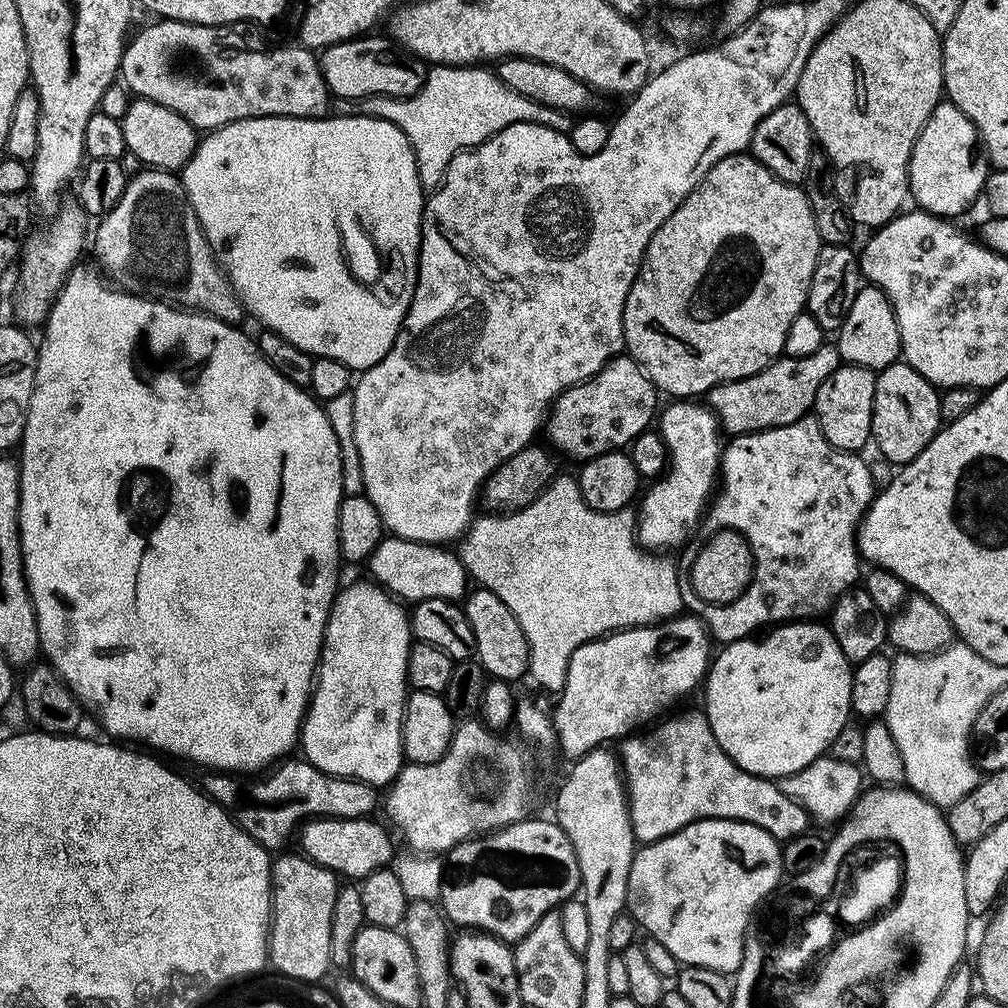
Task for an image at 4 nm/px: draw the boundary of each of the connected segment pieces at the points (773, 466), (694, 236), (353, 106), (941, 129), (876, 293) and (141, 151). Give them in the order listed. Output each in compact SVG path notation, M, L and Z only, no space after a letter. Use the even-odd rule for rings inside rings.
M809 414L802 417L798 422L790 422L790 426L778 426L765 432L750 432L747 436L731 437L723 445L720 454L720 475L718 477L718 491L714 499L709 503L699 528L692 534L692 539L684 545L679 553L676 577L682 594L684 608L691 615L699 617L707 625L708 631L720 642L731 642L751 637L755 628L763 624L776 626L781 622L808 622L813 618L829 611L836 599L842 593L847 592L861 579L860 564L862 557L856 546L856 533L863 520L865 512L872 504L874 495L874 481L869 468L869 461L863 460L863 455L844 452L836 449L826 442L826 438L820 429L820 423L816 421L815 415ZM708 584L720 584L717 588L708 589Z
M751 153L724 156L711 167L694 191L675 208L674 214L670 214L670 218L662 222L662 226L646 246L640 269L630 286L630 294L626 294L624 347L627 355L640 364L661 393L669 392L672 395L669 397L672 398L700 398L714 386L753 376L783 353L790 322L794 322L794 318L798 318L798 314L805 311L810 278L814 274L814 266L820 257L821 247L818 226L814 226L814 214L808 201L808 194L803 187L787 184L785 180L778 179Z
M432 66L428 69L426 82L412 96L367 96L361 100L333 99L330 104L331 111L337 116L376 116L379 120L388 120L406 134L410 146L416 155L418 178L425 190L435 190L440 187L444 178L444 171L454 154L463 148L472 148L489 140L494 134L506 130L511 124L545 124L547 128L563 129L563 111L547 108L544 104L534 102L522 94L507 88L495 71L484 66Z
M942 102L930 114L926 126L914 142L908 167L911 199L916 199L923 211L934 216L960 218L956 216L962 215L975 200L981 199L989 171L988 158L982 151L974 122L970 122L958 106Z
M861 287L858 298L854 298L854 306L850 306L850 314L846 314L846 322L842 322L840 331L835 333L834 343L841 361L856 367L879 370L901 359L898 322L888 295L881 288Z
M136 98L129 103L123 117L119 119L122 126L122 138L126 138L126 146L131 155L136 155L141 165L165 170L180 170L196 152L198 129L182 114L173 108L158 106L158 102L150 102Z

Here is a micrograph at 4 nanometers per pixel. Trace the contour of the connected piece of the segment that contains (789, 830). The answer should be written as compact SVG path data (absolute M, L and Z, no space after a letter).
M703 711L688 712L685 716L672 716L669 720L661 719L659 722L653 723L649 732L639 734L631 734L623 737L619 741L618 746L618 763L622 769L624 778L624 786L626 789L626 797L628 799L628 816L632 819L632 834L636 837L641 845L653 844L656 840L666 838L670 834L674 834L678 830L682 830L687 824L692 824L696 820L745 820L748 824L758 826L762 830L769 832L775 840L787 842L793 840L795 836L805 835L809 831L810 817L806 809L798 806L798 802L794 802L790 797L784 796L780 789L779 783L773 782L771 779L762 776L752 776L746 770L742 770L734 761L727 756L722 750L722 746L718 746L718 738L714 738L714 730L710 730L710 722Z

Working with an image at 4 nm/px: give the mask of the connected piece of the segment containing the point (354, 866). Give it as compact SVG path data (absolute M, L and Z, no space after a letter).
M318 816L303 821L298 828L299 851L318 866L335 872L337 877L349 876L352 882L359 882L365 876L385 867L392 856L387 834L374 821L372 818L347 820L333 816Z

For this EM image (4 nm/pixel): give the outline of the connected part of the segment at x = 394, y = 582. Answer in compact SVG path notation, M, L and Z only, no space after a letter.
M388 534L368 556L366 569L375 583L401 602L430 598L460 602L470 591L470 577L459 555L448 551L452 550L439 544L423 544Z

